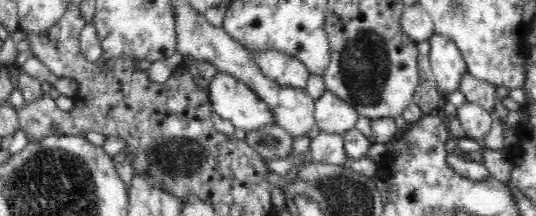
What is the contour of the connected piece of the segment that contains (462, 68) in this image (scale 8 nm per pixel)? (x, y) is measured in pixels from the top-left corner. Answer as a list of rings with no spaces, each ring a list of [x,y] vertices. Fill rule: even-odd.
[[[434,34],[430,40],[430,65],[440,91],[449,95],[459,90],[459,82],[467,72],[467,63],[457,46],[441,35]]]

